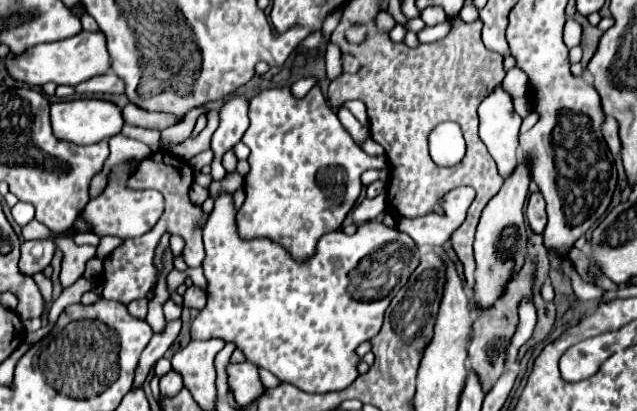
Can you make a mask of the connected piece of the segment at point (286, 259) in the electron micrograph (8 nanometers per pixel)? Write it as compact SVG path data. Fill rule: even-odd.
M220 195L214 201L214 209L204 225L204 249L206 257L202 269L208 279L210 295L208 305L192 323L192 339L220 337L224 341L234 341L248 361L306 393L340 391L358 377L358 357L354 349L380 331L386 307L420 263L416 243L406 233L386 227L380 221L362 223L352 237L342 231L326 233L320 239L312 261L296 263L284 247L274 241L244 241L238 237L232 195Z

